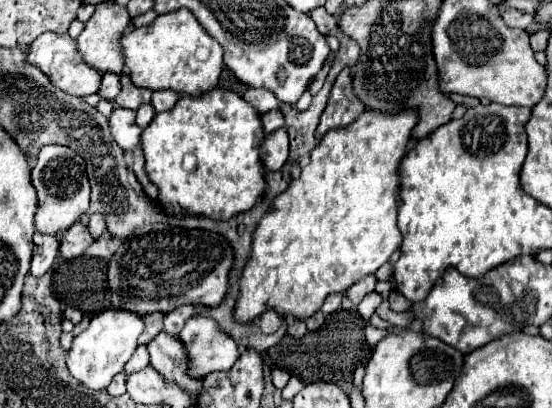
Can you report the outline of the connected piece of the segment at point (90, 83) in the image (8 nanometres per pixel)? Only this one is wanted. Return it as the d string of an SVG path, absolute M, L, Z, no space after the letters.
M44 33L40 35L28 51L28 63L34 63L42 73L48 75L48 79L62 89L68 95L74 97L86 97L92 93L98 93L98 83L102 81L102 73L94 71L88 63L82 63L82 53L76 47L76 41L66 33L66 35L54 35L54 33Z

